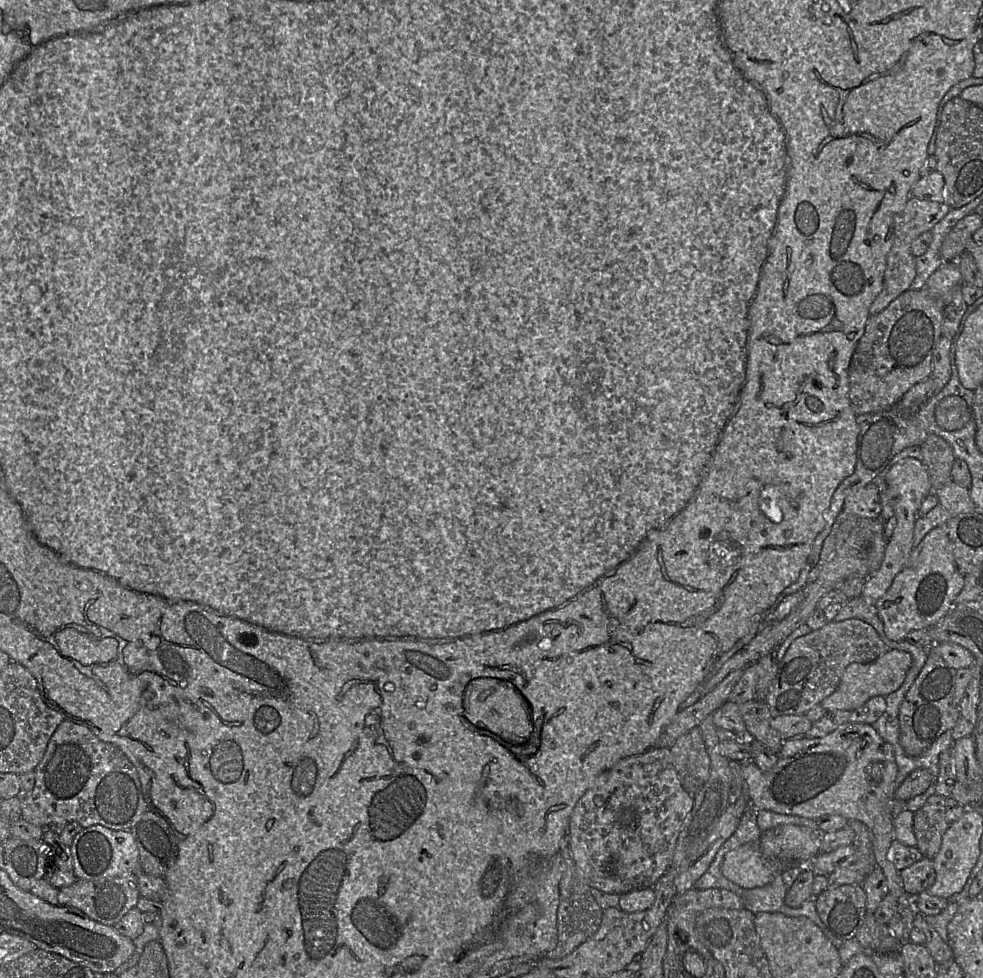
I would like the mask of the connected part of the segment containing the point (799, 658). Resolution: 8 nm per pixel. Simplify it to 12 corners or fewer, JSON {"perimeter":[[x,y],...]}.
{"perimeter":[[870,624],[799,637],[765,698],[772,718],[806,714],[848,665],[889,649]]}

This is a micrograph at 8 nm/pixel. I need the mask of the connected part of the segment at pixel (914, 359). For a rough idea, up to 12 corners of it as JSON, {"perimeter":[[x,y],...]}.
{"perimeter":[[908,289],[869,316],[849,366],[856,416],[930,377],[942,300]]}

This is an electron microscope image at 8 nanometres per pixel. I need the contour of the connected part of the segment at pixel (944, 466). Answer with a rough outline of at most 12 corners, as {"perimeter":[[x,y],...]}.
{"perimeter":[[936,434],[920,444],[935,492],[952,480],[955,454]]}

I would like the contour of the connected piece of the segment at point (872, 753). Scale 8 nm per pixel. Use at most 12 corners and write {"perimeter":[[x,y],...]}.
{"perimeter":[[871,724],[785,740],[768,772],[742,762],[749,804],[872,833],[903,942],[915,897],[890,860],[898,767]]}

